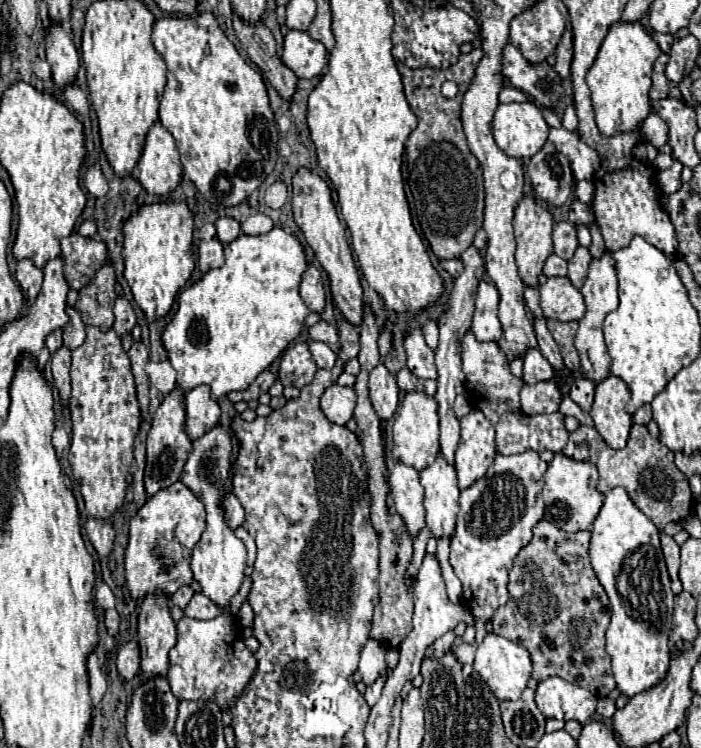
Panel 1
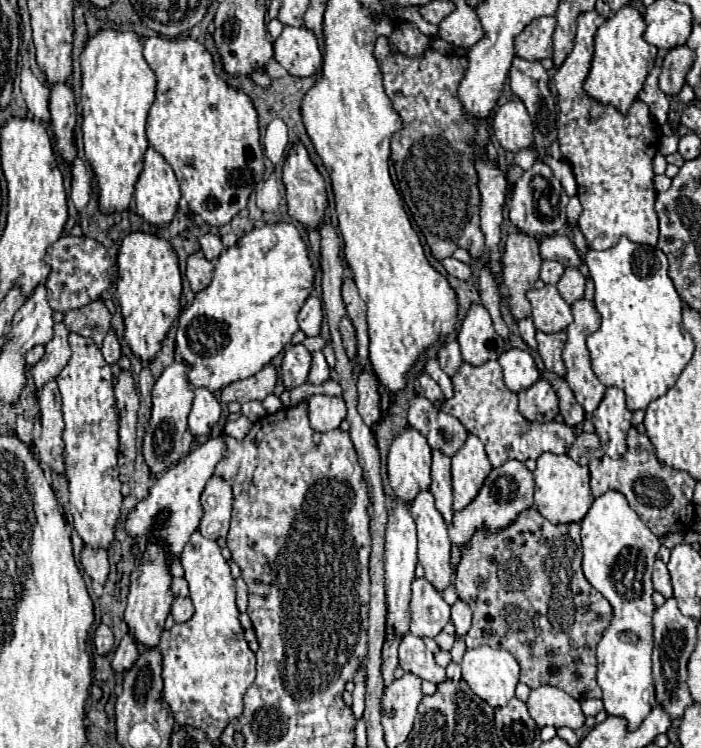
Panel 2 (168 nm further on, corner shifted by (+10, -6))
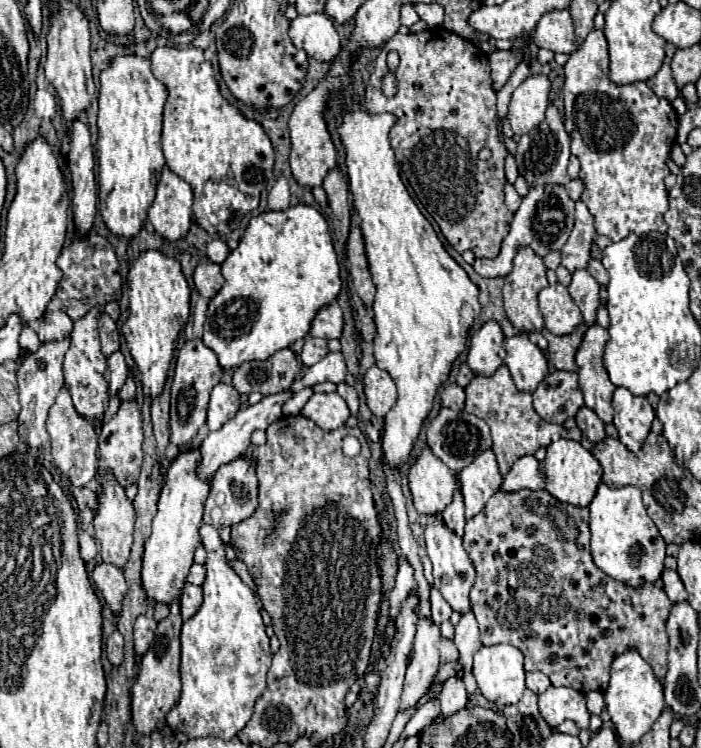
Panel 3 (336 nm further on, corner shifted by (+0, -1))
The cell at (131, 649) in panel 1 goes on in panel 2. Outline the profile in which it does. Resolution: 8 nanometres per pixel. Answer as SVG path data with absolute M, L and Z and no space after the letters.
M126 634L120 642L120 646L116 648L114 652L114 658L112 658L112 668L114 672L126 672L132 668L132 664L136 662L140 650L138 650L138 642L134 640L132 634Z

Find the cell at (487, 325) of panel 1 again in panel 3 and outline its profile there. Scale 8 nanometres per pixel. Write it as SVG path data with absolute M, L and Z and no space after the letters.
M486 321L478 331L470 337L470 349L466 363L472 367L472 371L478 375L490 375L498 365L502 365L506 359L504 349L504 333L498 321Z

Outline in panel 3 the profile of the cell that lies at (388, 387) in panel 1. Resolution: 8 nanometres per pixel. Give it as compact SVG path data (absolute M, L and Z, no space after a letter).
M372 365L366 373L364 373L364 395L366 395L366 403L370 407L370 411L382 419L396 401L396 385L392 381L392 377L378 369L376 365Z

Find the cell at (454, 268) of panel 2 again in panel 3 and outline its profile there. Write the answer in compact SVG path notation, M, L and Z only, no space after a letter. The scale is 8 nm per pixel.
M550 183L550 185L534 185L530 187L528 195L522 199L520 209L514 213L514 219L510 223L510 233L502 243L500 255L496 259L476 259L474 261L474 271L482 277L498 277L498 275L508 275L512 269L512 259L516 251L524 245L530 245L540 257L554 249L562 249L562 245L568 241L568 235L574 225L574 201L570 199L568 191L562 185Z

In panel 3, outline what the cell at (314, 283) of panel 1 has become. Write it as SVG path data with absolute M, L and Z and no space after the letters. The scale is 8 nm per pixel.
M332 301L330 305L324 305L312 319L310 335L324 339L338 339L342 335L342 325L344 325L342 309L338 307L336 301Z

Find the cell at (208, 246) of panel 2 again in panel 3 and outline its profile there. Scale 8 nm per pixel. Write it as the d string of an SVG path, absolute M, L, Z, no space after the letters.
M218 237L218 239L212 239L208 243L208 259L214 263L222 263L228 257L228 253L230 253L230 249L228 249L224 239Z

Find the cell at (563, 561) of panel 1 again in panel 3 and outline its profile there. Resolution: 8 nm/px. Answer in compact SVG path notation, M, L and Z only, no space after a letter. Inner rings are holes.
M544 489L542 491L518 491L518 493L494 493L494 497L486 503L484 511L478 513L476 517L472 517L470 521L466 521L466 533L464 533L464 549L466 553L470 555L474 567L476 567L476 581L472 585L472 591L470 591L470 603L472 603L472 611L476 615L476 621L478 621L478 627L480 627L480 639L486 647L490 645L498 645L498 643L510 643L514 647L518 647L522 653L524 653L524 669L526 671L542 671L544 675L550 677L552 685L554 687L572 687L572 689L578 689L582 693L588 693L588 691L600 691L604 693L606 691L606 685L608 685L608 675L610 675L610 663L612 659L626 651L628 647L636 647L642 657L652 665L656 677L662 681L662 677L666 675L666 649L668 649L668 635L666 635L666 629L664 629L664 623L666 623L666 613L670 613L670 599L668 595L664 593L664 589L656 587L656 585L646 585L642 589L634 589L634 587L628 587L628 585L622 585L622 583L616 583L614 579L606 577L606 573L602 573L594 561L592 561L592 555L590 555L590 529L588 529L588 509L584 507L574 507L574 505L562 505L558 499L550 497L550 493L546 493ZM540 549L546 549L544 555L550 553L550 557L544 557L540 555L538 551Z

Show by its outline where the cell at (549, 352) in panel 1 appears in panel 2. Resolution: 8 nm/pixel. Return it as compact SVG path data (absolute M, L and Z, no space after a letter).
M548 370L542 372L542 378L546 378L546 380L552 382L554 390L556 390L556 394L558 394L558 400L560 400L560 414L564 416L564 422L566 422L568 426L572 426L572 428L578 428L578 426L584 422L586 414L584 414L584 408L576 402L574 394L572 394L572 390L568 388L568 384L564 382L564 378L558 378L556 374L552 374L552 372L548 372Z

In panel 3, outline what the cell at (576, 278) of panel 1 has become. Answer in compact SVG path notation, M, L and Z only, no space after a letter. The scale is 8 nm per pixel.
M580 269L572 273L572 283L568 285L568 291L574 303L580 307L584 321L596 321L596 309L600 303L600 297L598 297L600 285L588 273L588 269Z

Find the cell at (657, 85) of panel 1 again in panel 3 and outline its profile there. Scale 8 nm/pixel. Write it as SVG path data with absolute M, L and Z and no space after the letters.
M662 65L662 69L652 77L652 79L648 79L646 81L646 85L658 95L658 97L662 97L662 99L666 99L666 101L674 101L678 95L680 95L680 91L678 91L678 87L674 85L674 79L672 79L672 69L670 69L670 65Z

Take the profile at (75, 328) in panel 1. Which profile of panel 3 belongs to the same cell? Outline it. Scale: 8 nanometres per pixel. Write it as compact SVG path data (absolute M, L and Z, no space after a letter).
M70 337L62 339L62 341L48 341L42 343L40 349L36 353L32 353L30 357L26 357L20 365L20 369L16 371L18 377L18 395L20 395L20 429L18 435L20 439L30 447L30 449L40 449L42 445L46 445L50 441L48 431L46 431L46 417L50 407L54 405L54 399L58 395L58 391L64 387L64 355L66 349L70 347Z

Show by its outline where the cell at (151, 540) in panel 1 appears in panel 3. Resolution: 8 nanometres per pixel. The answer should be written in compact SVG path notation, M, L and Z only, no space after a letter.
M282 391L282 393L276 393L276 395L268 395L264 397L260 403L256 405L250 405L250 407L242 407L234 419L230 419L228 423L224 423L218 431L212 431L206 435L206 439L202 441L200 445L200 461L196 463L196 475L202 479L202 481L210 481L212 475L218 471L220 465L226 465L234 459L238 459L250 445L250 435L254 429L266 429L272 421L276 421L278 417L282 417L282 405L286 403L286 399L290 399L292 393L288 391Z

